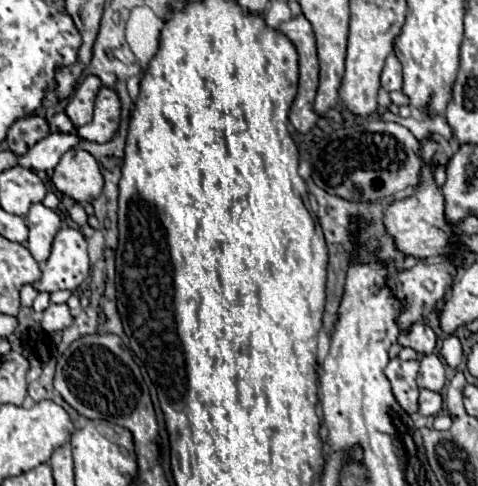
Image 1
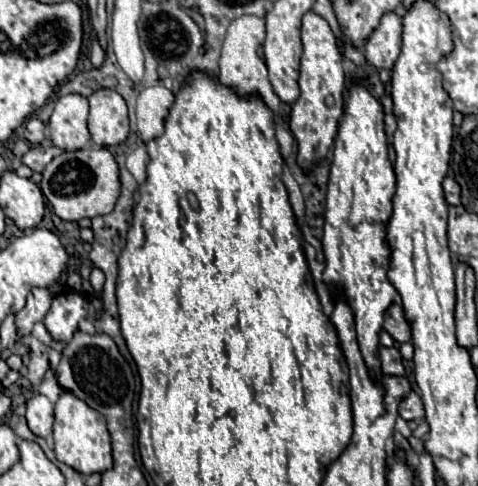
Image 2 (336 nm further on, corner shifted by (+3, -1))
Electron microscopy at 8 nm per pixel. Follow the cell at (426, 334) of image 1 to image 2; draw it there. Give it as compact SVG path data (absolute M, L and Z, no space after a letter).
M395 301L387 313L385 313L385 323L383 323L385 331L399 343L407 343L411 341L411 323L405 317L403 305L399 301Z

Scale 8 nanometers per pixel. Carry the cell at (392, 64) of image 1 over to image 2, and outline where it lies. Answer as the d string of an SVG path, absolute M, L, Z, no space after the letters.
M387 13L365 45L367 63L375 69L391 71L401 49L401 15Z

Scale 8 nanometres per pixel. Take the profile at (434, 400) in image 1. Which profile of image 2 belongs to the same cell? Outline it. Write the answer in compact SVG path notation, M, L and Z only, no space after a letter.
M411 391L409 397L405 397L401 401L399 415L405 421L417 421L417 419L423 419L425 417L425 409L423 409L423 403L421 403L421 397L417 395L417 391Z

